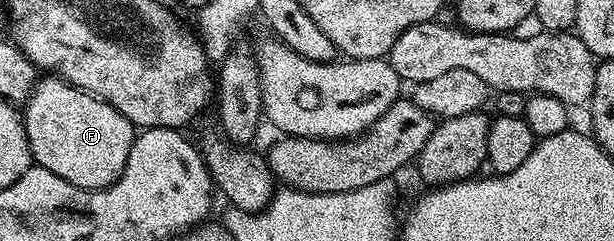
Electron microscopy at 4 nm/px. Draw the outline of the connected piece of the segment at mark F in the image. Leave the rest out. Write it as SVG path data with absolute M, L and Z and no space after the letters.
M53 75L43 76L35 84L30 98L24 102L24 120L33 164L52 171L52 175L60 175L60 179L68 179L68 183L81 189L106 189L116 183L128 163L128 151L132 151L136 136L135 125L120 115L116 107Z

